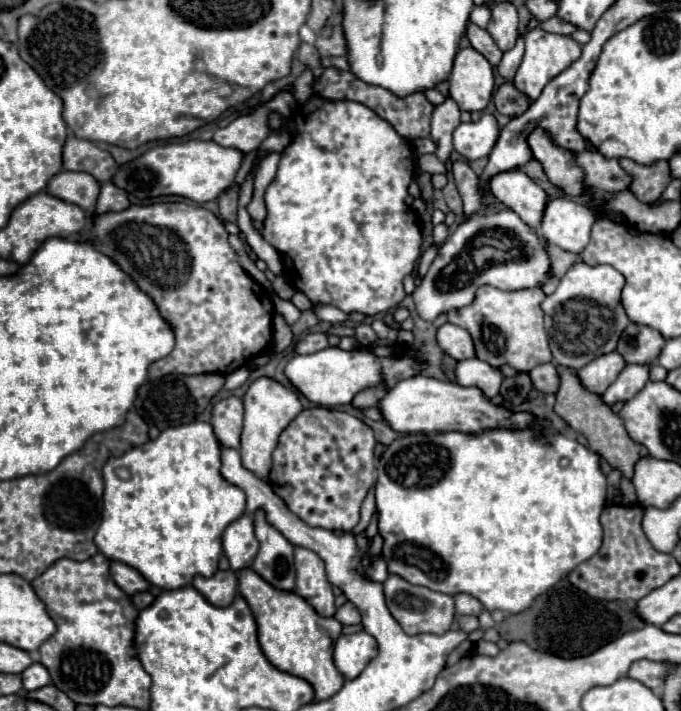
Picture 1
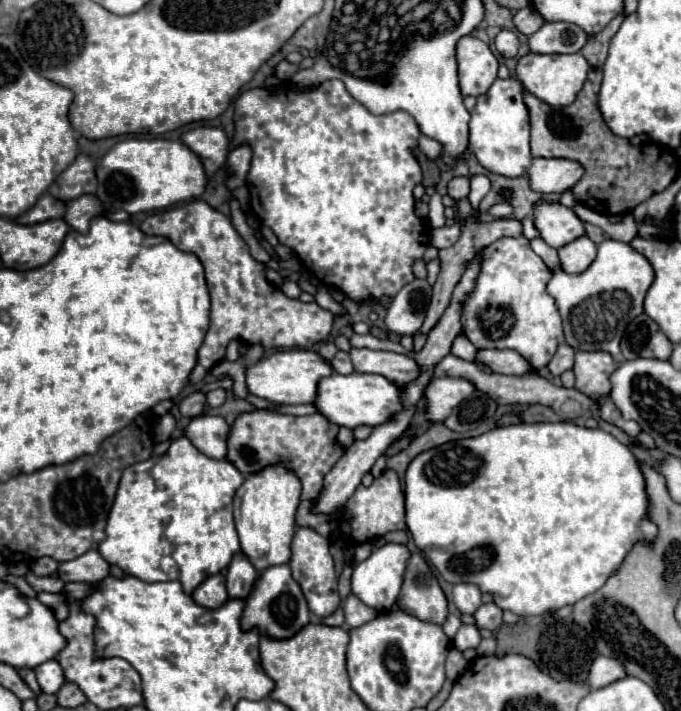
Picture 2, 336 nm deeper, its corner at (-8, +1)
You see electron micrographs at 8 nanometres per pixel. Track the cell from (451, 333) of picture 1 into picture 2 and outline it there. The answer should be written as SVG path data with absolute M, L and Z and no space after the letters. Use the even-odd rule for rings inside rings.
M482 349L478 351L476 363L490 367L494 373L502 373L502 375L526 375L526 373L536 373L534 367L530 367L530 363L526 363L526 359L522 359L522 355L518 355L516 351L498 351L498 349Z

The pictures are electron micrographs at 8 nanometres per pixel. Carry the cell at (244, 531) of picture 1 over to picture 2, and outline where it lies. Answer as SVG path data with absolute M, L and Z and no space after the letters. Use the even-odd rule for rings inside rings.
M236 553L232 563L228 565L228 597L230 599L246 599L252 591L252 585L256 581L256 569L250 565L250 561Z

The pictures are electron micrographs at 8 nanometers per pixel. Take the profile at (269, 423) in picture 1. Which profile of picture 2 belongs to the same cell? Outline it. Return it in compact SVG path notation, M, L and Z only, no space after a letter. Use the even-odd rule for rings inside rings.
M266 467L260 473L248 475L242 487L236 491L234 523L240 539L240 551L258 573L272 565L290 561L290 541L296 529L294 515L300 503L300 491L300 479L284 467Z

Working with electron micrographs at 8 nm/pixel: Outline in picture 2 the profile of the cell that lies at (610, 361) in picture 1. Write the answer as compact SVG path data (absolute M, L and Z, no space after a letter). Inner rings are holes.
M576 351L574 389L598 401L610 393L610 373L618 361L606 351Z

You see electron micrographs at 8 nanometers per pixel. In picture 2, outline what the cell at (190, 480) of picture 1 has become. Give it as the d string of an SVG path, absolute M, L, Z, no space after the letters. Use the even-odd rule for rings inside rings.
M186 437L172 441L164 455L150 457L124 469L114 505L106 523L106 539L98 545L98 553L110 563L118 565L124 573L142 581L180 581L190 595L206 577L220 573L240 551L232 501L236 489L244 483L244 475L230 463L202 455Z

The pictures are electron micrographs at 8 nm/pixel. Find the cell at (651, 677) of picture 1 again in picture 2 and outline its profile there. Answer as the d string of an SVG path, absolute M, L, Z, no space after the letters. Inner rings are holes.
M600 655L594 659L594 663L590 667L588 685L590 685L590 689L600 689L600 687L606 687L606 685L622 679L622 677L626 677L624 667L616 659Z

